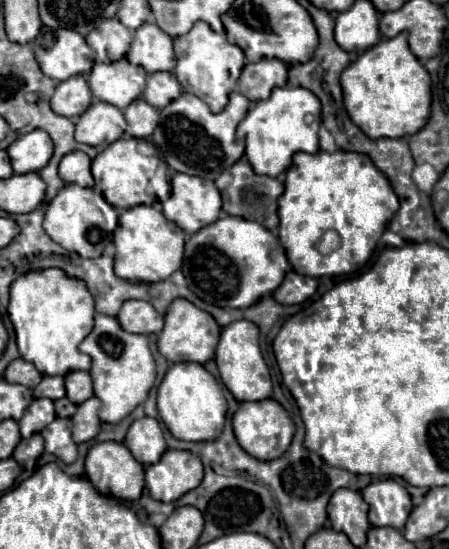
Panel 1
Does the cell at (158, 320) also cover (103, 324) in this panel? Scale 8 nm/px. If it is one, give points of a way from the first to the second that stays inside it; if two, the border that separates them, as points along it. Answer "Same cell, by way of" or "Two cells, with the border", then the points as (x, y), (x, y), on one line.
Two cells, with the border (117, 316), (120, 325), (124, 328), (124, 331), (128, 331), (128, 333), (149, 336)

